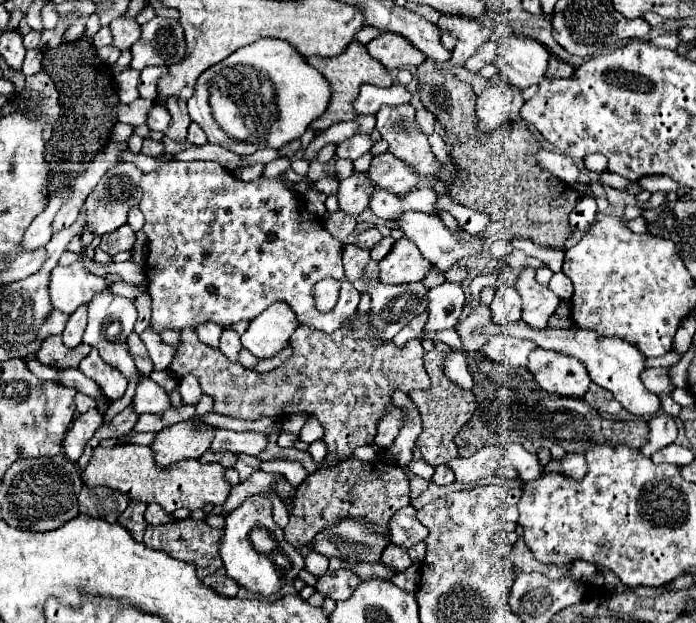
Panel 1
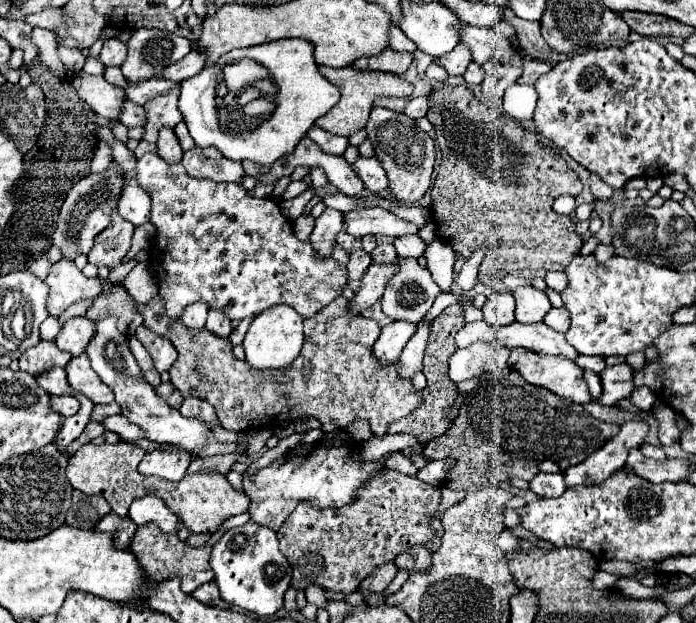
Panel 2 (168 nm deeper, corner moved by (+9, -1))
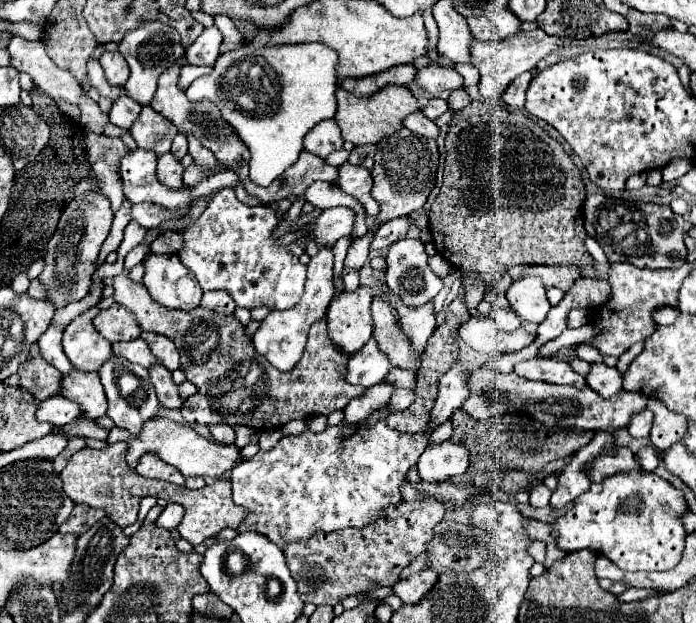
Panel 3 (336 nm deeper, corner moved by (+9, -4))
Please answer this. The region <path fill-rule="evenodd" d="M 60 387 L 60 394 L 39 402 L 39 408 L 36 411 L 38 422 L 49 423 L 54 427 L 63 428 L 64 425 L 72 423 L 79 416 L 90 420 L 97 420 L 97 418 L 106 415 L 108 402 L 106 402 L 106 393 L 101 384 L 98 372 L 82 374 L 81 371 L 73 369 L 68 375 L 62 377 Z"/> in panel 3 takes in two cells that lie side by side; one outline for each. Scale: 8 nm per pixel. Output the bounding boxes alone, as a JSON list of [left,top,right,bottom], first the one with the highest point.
[[60,369,108,420],[36,394,81,428]]

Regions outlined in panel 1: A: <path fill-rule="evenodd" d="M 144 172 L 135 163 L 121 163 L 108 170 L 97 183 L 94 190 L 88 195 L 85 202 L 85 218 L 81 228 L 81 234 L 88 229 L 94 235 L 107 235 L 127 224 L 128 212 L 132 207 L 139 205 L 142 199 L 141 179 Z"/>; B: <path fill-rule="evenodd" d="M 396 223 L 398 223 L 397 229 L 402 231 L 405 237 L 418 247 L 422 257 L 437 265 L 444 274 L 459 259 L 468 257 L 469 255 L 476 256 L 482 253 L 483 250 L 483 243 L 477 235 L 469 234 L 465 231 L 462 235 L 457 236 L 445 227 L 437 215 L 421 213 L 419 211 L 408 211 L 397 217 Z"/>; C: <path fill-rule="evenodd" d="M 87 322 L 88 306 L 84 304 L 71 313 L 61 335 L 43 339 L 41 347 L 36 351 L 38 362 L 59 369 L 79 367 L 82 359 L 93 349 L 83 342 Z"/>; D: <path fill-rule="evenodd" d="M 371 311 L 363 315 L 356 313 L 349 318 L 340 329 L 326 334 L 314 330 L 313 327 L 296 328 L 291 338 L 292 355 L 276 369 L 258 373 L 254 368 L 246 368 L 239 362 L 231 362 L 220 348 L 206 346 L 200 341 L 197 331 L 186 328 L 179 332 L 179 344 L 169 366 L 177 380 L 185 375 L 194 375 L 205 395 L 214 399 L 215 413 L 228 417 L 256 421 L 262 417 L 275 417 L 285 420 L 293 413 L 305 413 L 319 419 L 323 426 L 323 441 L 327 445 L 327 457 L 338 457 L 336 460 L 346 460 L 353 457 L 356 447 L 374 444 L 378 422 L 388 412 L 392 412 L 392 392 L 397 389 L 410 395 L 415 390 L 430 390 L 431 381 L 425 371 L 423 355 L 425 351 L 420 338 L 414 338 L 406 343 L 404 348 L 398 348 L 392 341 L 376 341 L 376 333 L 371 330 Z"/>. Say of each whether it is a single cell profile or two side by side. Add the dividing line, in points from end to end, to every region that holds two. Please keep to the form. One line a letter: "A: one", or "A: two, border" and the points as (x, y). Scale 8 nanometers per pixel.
A: one
B: one
C: two, border (61, 335), (62, 341), (70, 348), (82, 343)
D: one

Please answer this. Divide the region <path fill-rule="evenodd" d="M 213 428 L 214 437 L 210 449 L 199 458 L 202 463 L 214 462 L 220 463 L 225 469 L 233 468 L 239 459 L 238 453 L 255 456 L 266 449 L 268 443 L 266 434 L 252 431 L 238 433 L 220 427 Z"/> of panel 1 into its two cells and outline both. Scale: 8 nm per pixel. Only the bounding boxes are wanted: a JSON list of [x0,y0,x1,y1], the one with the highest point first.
[[209,427,268,456],[199,451,239,469]]

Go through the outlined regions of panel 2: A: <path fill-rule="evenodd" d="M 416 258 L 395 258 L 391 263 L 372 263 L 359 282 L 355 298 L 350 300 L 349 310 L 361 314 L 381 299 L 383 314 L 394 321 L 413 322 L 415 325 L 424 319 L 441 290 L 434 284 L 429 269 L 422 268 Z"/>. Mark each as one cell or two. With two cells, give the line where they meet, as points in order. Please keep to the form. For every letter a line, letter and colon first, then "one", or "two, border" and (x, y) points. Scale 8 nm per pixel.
A: two, border (400, 258), (397, 271), (386, 284), (380, 298)

